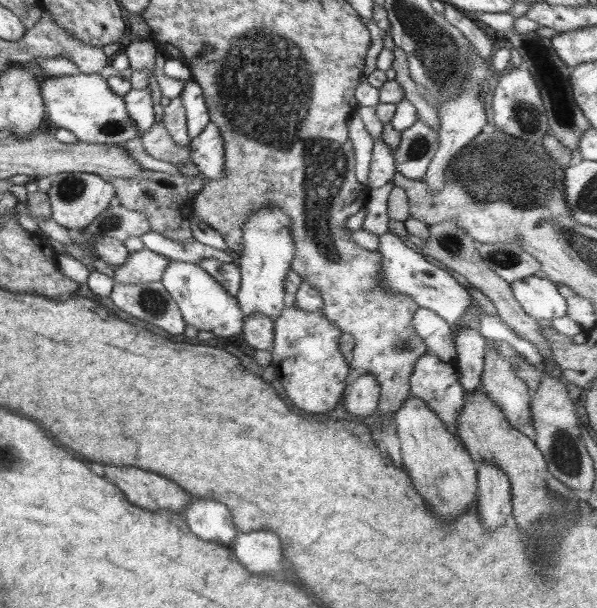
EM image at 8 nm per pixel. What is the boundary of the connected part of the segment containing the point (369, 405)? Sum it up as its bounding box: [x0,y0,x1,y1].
[344,373,380,415]

